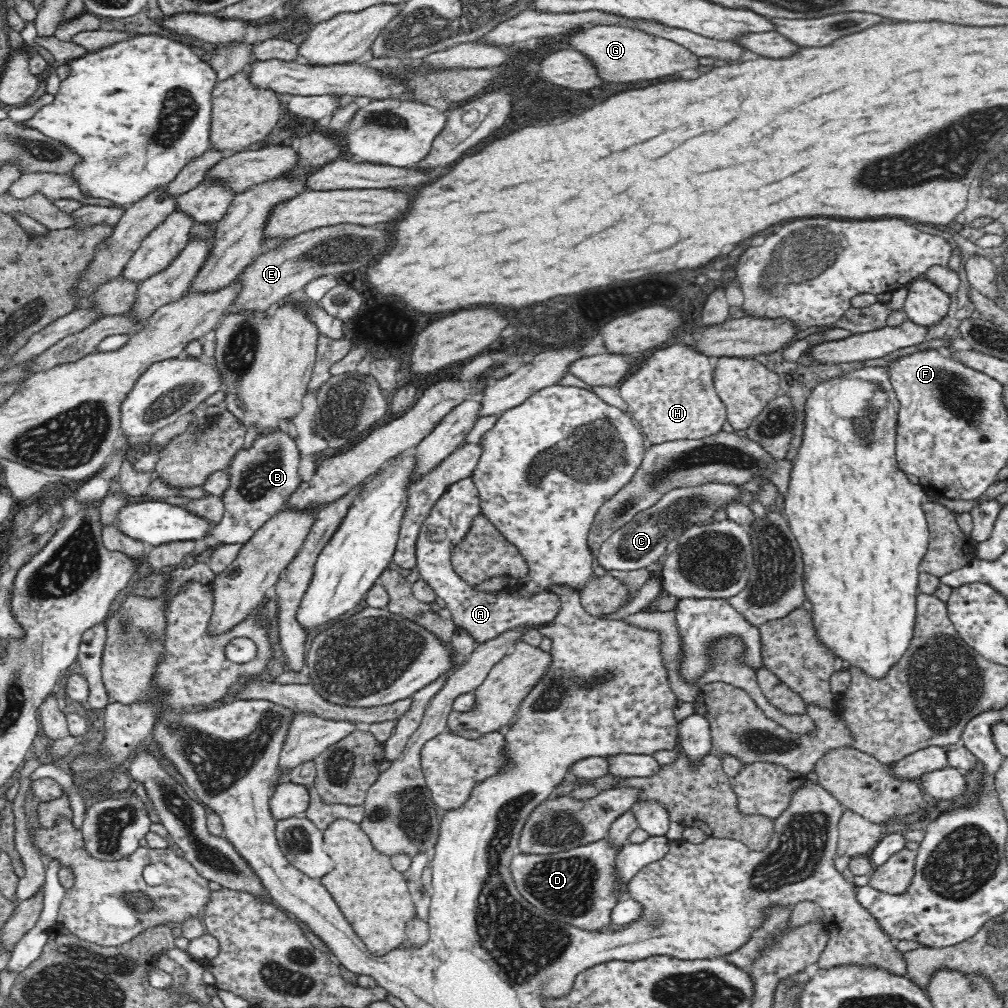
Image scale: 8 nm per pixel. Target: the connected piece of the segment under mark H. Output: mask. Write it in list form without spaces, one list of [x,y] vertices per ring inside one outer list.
[[[676,341],[656,350],[648,360],[640,364],[640,368],[621,382],[619,392],[628,406],[626,412],[640,424],[641,434],[652,445],[673,440],[700,440],[710,434],[722,431],[722,424],[727,421],[726,408],[716,392],[710,358],[693,345]]]

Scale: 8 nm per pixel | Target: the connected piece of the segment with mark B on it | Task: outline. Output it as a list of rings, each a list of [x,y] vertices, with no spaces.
[[[264,428],[249,447],[243,447],[232,456],[224,473],[228,475],[228,488],[222,494],[224,514],[209,534],[218,542],[236,544],[248,542],[254,533],[286,506],[289,496],[303,481],[299,475],[302,454],[294,437],[280,428]]]

